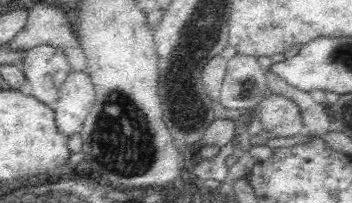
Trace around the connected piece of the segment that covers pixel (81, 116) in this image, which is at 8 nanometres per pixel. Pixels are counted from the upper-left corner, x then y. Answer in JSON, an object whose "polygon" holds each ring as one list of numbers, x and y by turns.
{"polygon":[[71,70,63,81,63,86,60,88,59,100,53,105,58,131,69,137,77,134,77,132,80,133,85,120,87,120,91,112,94,101,95,87,89,75,85,71,77,72,76,70]]}

